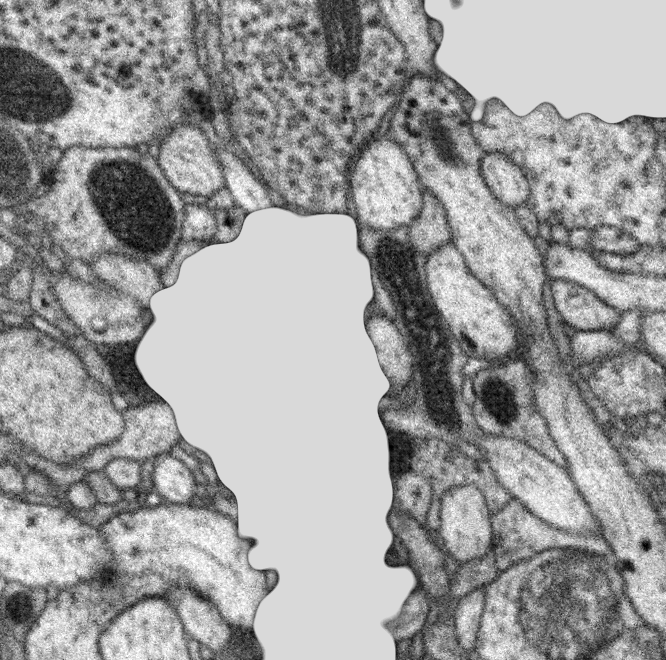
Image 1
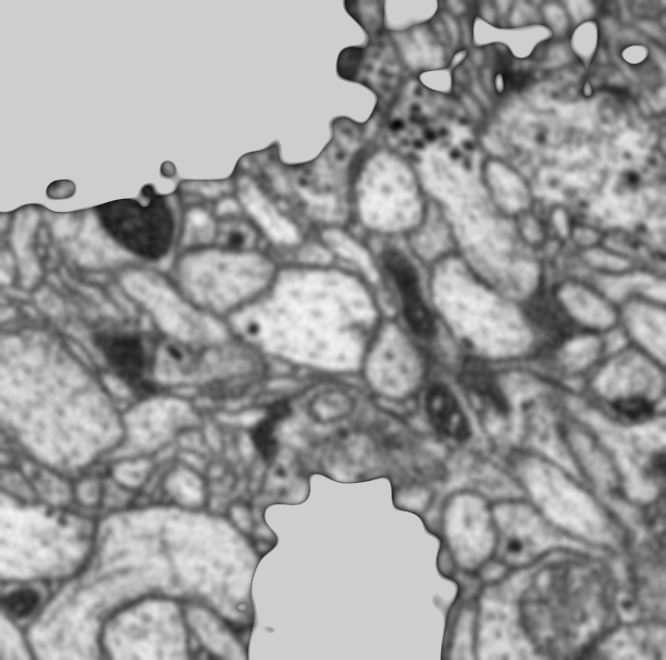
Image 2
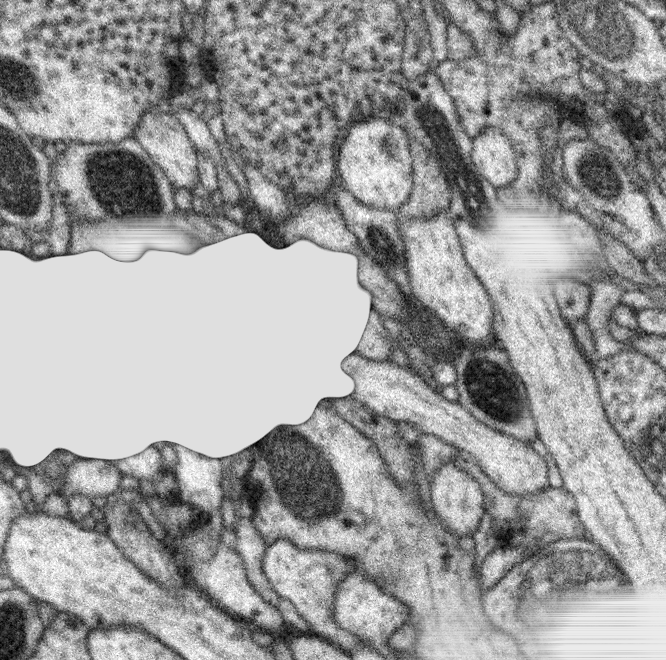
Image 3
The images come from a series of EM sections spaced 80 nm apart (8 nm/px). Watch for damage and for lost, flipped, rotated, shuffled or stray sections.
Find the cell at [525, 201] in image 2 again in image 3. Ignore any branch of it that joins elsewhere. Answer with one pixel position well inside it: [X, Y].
[493, 153]

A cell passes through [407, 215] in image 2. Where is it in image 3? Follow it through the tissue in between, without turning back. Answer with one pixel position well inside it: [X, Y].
[375, 164]

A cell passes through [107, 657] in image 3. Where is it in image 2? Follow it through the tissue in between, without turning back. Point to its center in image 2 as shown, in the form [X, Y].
[148, 642]

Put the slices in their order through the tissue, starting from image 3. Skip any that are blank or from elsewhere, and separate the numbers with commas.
3, 1, 2

